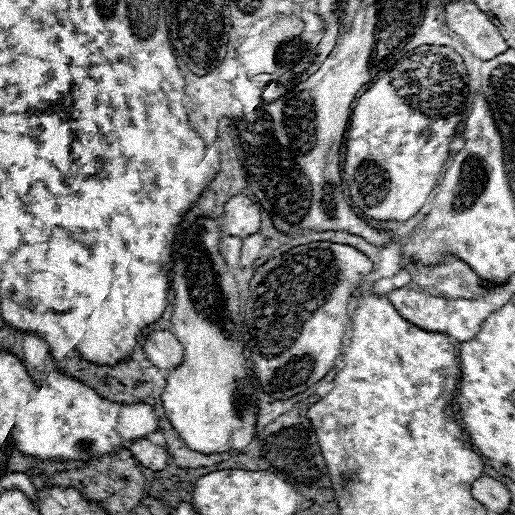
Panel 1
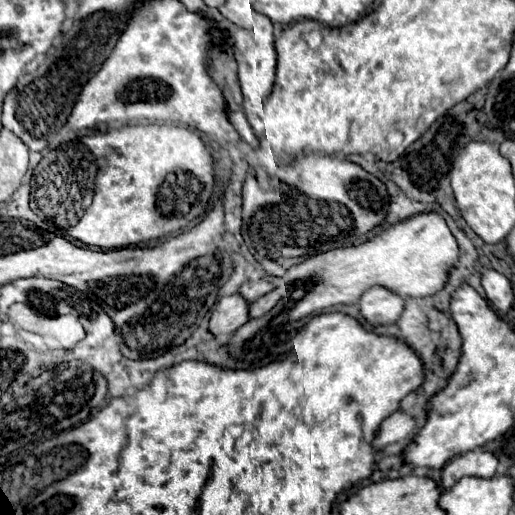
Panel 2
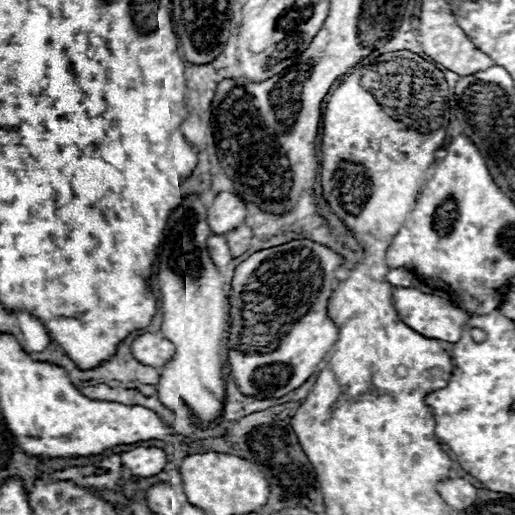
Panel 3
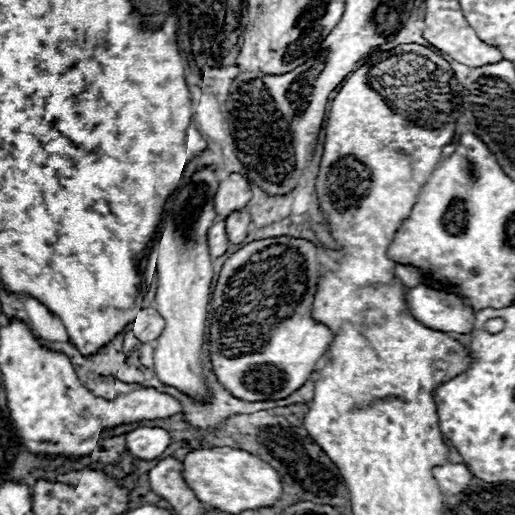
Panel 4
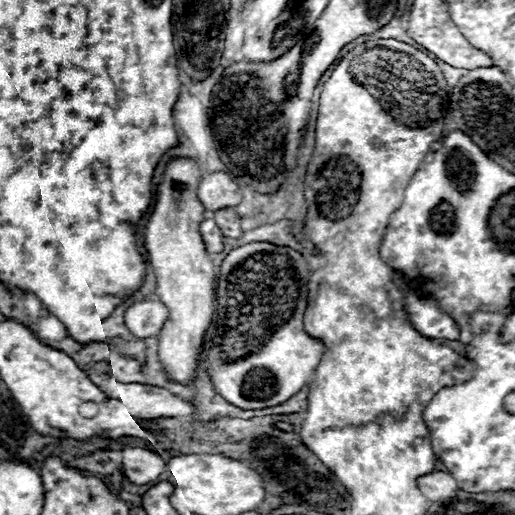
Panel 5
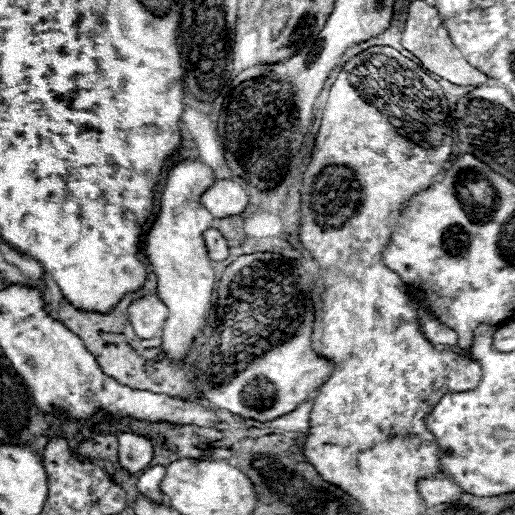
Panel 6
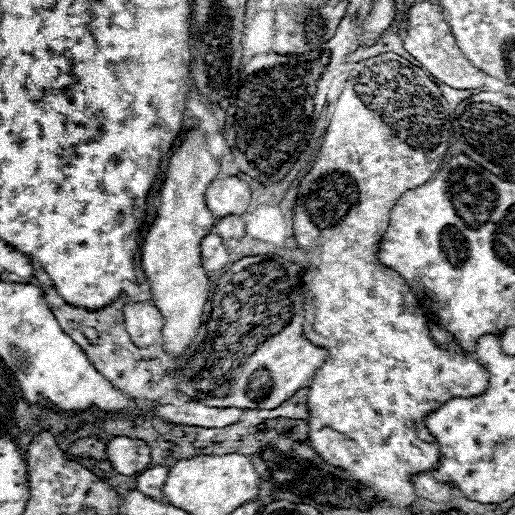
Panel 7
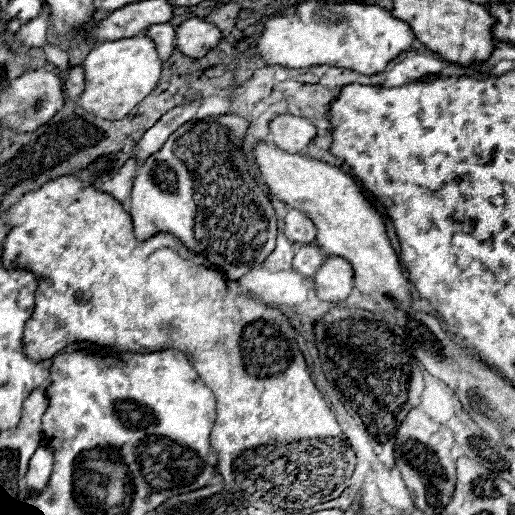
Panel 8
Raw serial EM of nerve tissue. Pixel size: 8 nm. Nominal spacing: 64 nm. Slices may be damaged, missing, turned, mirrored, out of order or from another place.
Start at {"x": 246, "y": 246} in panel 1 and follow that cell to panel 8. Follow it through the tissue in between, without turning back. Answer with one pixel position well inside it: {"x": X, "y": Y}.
{"x": 307, "y": 260}

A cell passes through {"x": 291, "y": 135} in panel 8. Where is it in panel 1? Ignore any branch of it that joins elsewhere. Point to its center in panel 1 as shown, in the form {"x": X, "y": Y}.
{"x": 161, "y": 349}

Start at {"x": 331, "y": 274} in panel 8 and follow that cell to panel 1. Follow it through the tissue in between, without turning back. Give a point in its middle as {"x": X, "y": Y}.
{"x": 241, "y": 217}

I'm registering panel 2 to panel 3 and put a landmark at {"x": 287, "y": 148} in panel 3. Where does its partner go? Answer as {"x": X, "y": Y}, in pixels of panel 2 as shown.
{"x": 157, "y": 278}

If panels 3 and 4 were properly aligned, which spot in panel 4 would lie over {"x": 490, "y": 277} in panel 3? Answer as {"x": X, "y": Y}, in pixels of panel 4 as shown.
{"x": 505, "y": 269}

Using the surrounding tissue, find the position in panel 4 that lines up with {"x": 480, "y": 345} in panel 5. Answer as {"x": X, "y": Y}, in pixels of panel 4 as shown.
{"x": 492, "y": 339}

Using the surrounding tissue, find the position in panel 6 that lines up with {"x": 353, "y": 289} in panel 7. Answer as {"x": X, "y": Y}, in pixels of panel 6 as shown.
{"x": 354, "y": 300}

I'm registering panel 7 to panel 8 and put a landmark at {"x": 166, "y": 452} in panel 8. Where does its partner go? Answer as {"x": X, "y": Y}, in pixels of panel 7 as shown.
{"x": 465, "y": 205}

